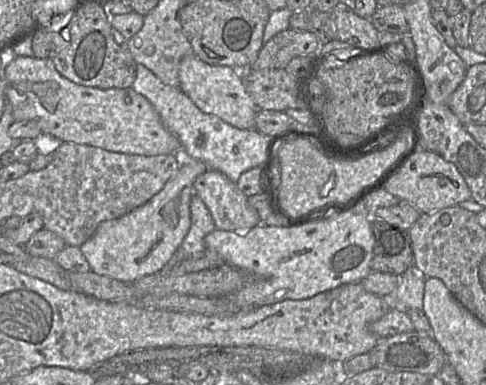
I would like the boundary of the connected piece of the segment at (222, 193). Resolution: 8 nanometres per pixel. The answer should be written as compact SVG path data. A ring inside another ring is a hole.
M208 169L197 176L193 182L193 194L201 198L208 208L216 229L237 233L247 232L261 222L257 211L249 205L248 196L220 171Z

